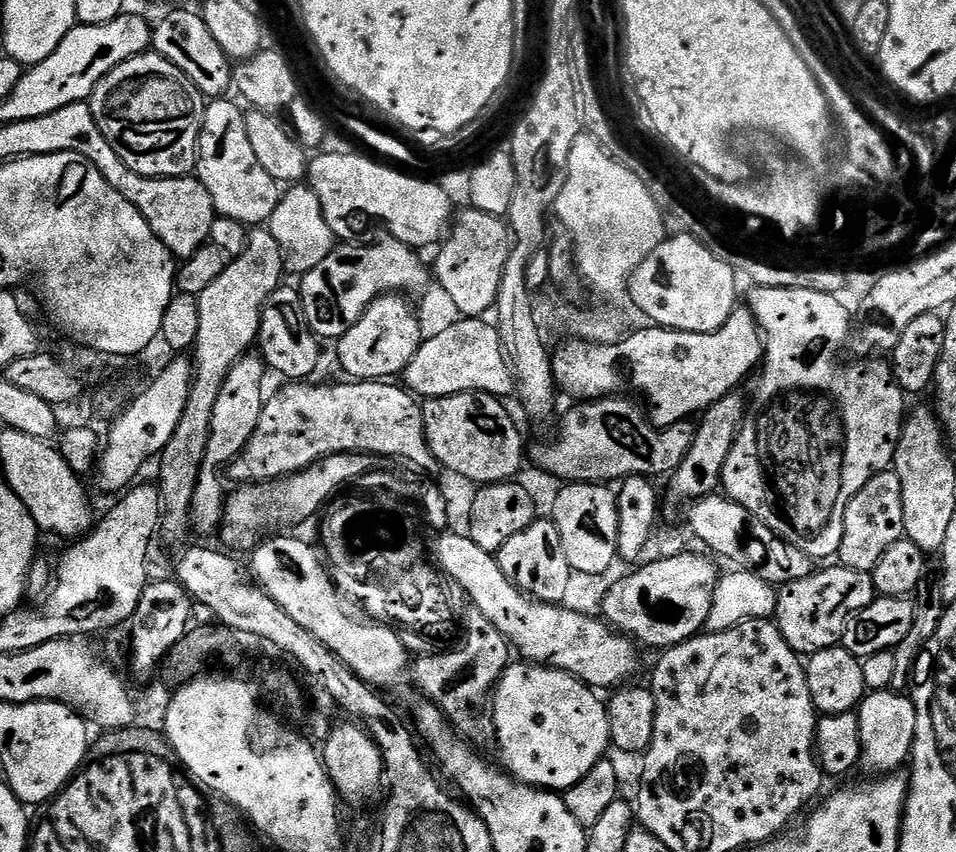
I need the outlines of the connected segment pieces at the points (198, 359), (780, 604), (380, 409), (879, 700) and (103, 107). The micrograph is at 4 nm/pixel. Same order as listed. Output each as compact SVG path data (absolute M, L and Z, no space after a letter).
M255 227L248 237L246 250L240 256L231 259L224 268L217 281L197 297L199 302L199 317L201 325L198 326L198 338L192 349L193 378L190 396L187 398L186 409L183 410L182 420L174 432L173 438L161 452L158 463L158 478L156 485L160 498L160 536L176 544L182 541L186 534L189 535L191 520L189 518L189 506L193 502L194 486L200 476L200 468L204 464L206 442L209 441L209 426L213 418L214 405L221 392L222 382L225 381L226 374L231 370L234 362L245 355L255 342L259 339L261 310L268 300L270 294L281 285L281 278L284 278L284 262L281 258L281 248L275 241L272 232L265 227Z
M835 566L814 570L806 578L789 580L776 594L774 622L780 627L782 638L798 654L821 652L840 644L842 630L853 612L870 606L878 593L871 572Z
M358 380L355 382L344 382L348 384L312 384L316 382L288 382L276 393L269 395L264 402L262 418L258 418L258 430L250 438L250 442L244 447L244 452L237 456L230 465L232 476L240 484L263 484L269 480L278 480L281 476L291 476L294 472L301 472L306 466L314 462L324 460L327 456L342 454L343 452L363 452L370 456L383 456L391 458L397 456L400 460L409 460L412 464L429 464L433 463L432 451L428 449L428 439L424 433L424 410L421 401L407 388L396 382L385 382L382 380Z
M872 690L858 705L856 721L860 727L860 759L872 774L892 774L899 764L907 765L916 733L916 708L907 695L896 690Z
M149 50L142 56L132 56L110 70L106 78L96 83L90 97L90 107L98 130L102 130L106 142L114 146L118 158L122 158L130 170L149 178L163 178L186 176L195 169L206 98L189 76L182 74L182 70L178 70L178 66L166 58L156 55L155 51Z

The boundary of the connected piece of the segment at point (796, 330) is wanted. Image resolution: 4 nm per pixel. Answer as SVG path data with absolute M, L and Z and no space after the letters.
M749 287L746 306L756 319L764 337L764 359L758 375L755 377L756 389L750 392L750 403L747 405L744 422L740 425L736 434L736 444L730 450L726 458L724 475L722 477L722 492L729 500L736 504L746 506L750 514L757 516L774 534L778 534L788 544L794 545L811 556L813 561L824 562L827 556L835 557L840 550L842 542L842 530L844 529L844 515L846 506L866 482L870 482L872 476L879 472L887 472L893 467L896 459L896 443L900 441L900 430L906 419L906 407L904 399L906 393L896 382L896 375L892 372L891 363L884 358L860 358L856 364L840 364L840 351L845 351L848 337L854 327L854 316L848 313L848 308L831 292L819 293L818 290L792 289L792 288L761 288Z

